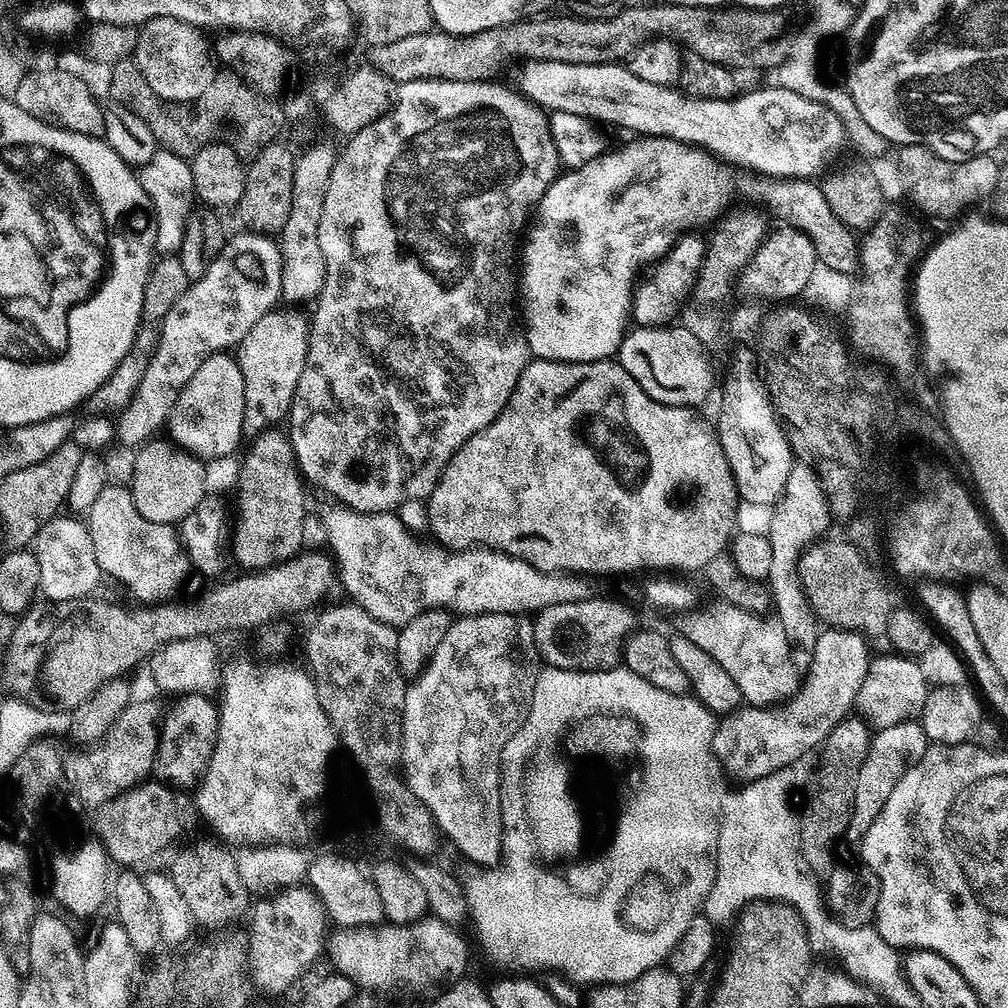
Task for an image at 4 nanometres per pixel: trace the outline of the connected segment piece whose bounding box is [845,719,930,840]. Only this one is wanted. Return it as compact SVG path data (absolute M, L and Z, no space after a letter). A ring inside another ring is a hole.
M915 719L904 720L894 726L881 728L873 735L866 761L858 772L857 785L854 788L854 806L845 832L847 839L864 838L878 814L881 813L882 806L886 804L894 786L901 780L902 774L921 760L929 743L924 727Z

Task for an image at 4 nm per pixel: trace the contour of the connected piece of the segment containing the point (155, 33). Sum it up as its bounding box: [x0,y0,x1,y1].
[135,18,218,102]

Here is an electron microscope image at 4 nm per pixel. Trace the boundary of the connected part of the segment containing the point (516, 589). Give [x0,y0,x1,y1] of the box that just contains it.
[322,506,588,626]

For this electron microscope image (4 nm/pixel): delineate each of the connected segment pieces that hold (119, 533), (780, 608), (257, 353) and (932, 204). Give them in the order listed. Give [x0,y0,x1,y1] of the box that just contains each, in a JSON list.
[[86,483,190,602],[766,475,830,673],[235,306,310,434],[868,144,1000,218]]

